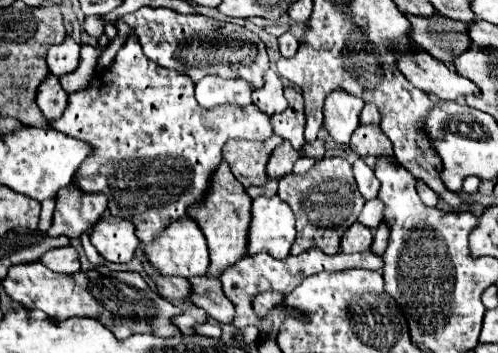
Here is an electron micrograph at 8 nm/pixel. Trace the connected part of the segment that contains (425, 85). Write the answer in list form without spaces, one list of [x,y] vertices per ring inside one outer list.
[[[417,50],[411,56],[403,56],[397,62],[397,68],[413,86],[441,100],[463,100],[467,96],[479,96],[479,88],[469,78],[459,76],[453,68],[445,66],[423,50]]]

